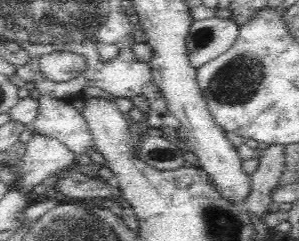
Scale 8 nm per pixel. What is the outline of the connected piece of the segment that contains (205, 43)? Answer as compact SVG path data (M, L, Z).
M230 18L195 20L187 34L186 50L189 63L199 70L215 58L221 58L233 46L240 27Z

